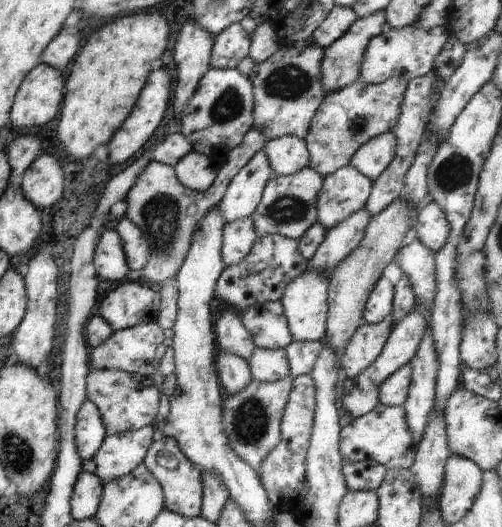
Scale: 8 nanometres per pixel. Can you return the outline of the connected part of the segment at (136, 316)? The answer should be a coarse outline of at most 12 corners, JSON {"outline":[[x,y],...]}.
{"outline":[[121,284],[97,303],[113,332],[155,321],[160,293]]}

